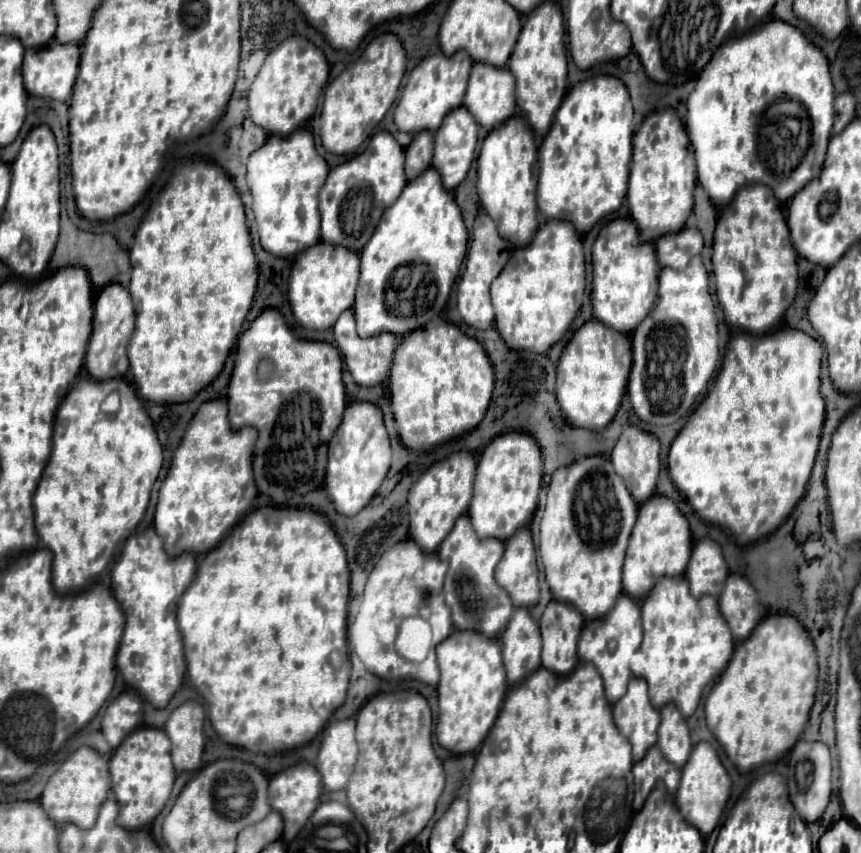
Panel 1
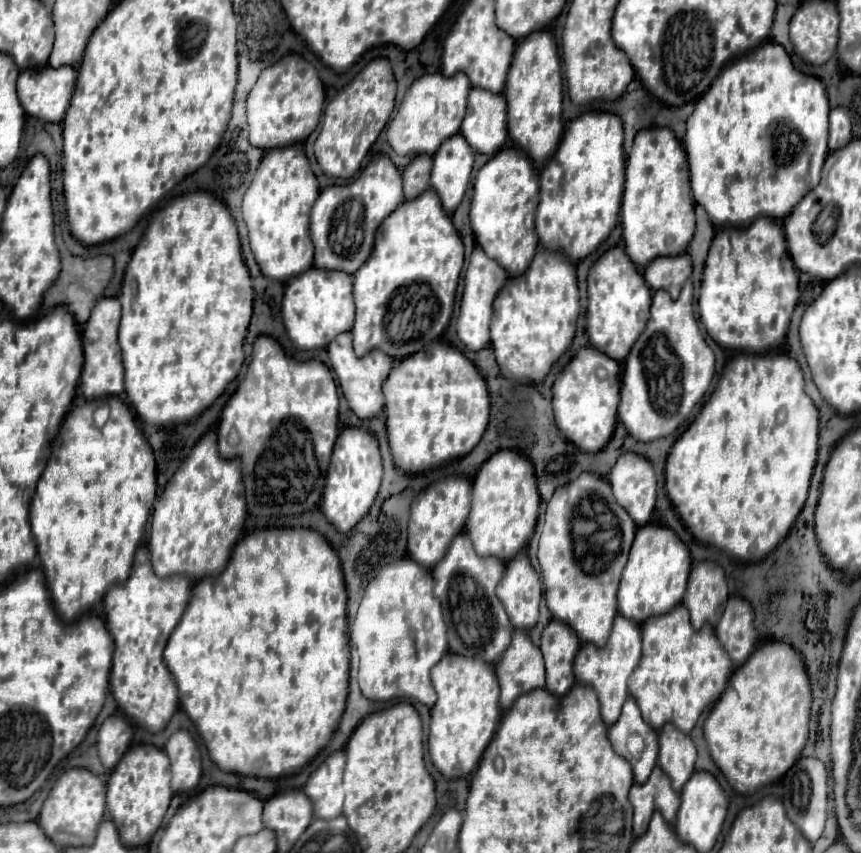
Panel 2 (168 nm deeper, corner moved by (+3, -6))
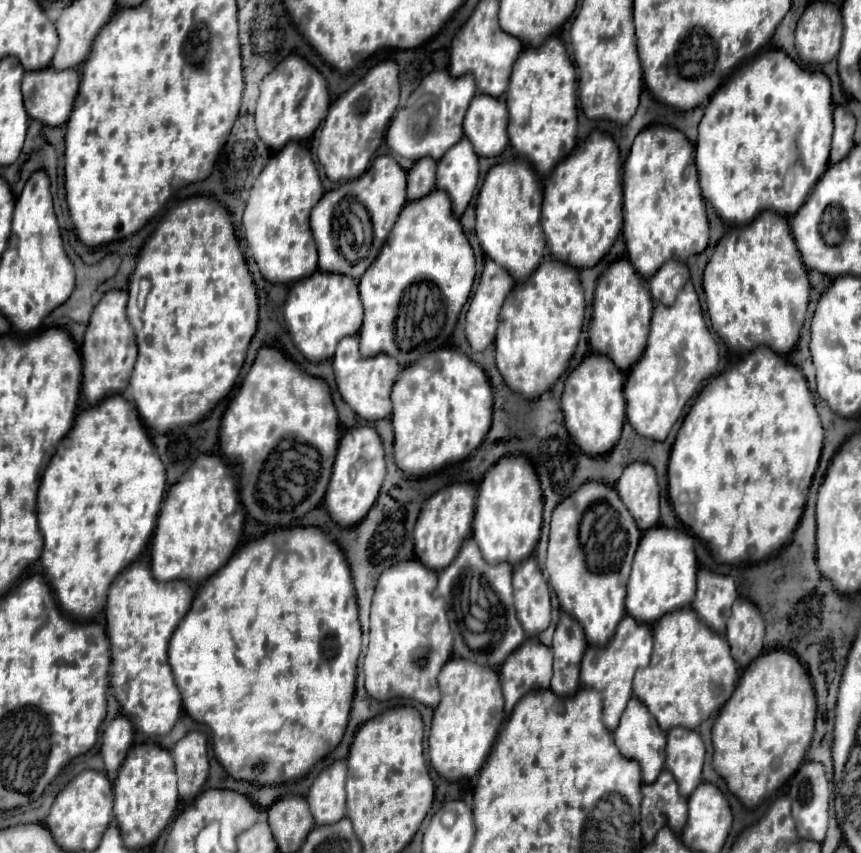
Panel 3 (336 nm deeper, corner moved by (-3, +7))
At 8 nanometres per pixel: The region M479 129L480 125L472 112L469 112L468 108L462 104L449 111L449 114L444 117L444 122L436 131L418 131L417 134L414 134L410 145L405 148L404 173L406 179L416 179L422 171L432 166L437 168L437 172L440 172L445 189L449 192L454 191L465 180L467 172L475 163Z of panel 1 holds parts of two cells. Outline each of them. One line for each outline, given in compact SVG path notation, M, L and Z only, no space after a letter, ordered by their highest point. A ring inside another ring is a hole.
M462 104L449 111L449 114L444 117L444 122L434 131L432 167L437 168L437 172L440 172L444 187L449 192L454 191L465 180L467 172L475 163L479 129L480 125L472 112L469 112L468 108Z
M423 130L414 134L410 145L405 148L404 173L406 179L416 179L432 166L434 153L434 132Z

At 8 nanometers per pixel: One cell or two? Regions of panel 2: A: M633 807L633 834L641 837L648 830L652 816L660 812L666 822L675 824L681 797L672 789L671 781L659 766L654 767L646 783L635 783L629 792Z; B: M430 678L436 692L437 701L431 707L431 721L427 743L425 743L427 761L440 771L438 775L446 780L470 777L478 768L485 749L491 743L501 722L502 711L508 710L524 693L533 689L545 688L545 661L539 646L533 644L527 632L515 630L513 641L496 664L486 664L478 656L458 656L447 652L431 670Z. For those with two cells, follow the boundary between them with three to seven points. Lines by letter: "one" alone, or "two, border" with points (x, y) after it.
A: one
B: two, border (495, 664), (494, 671), (499, 690), (498, 703), (502, 710)

